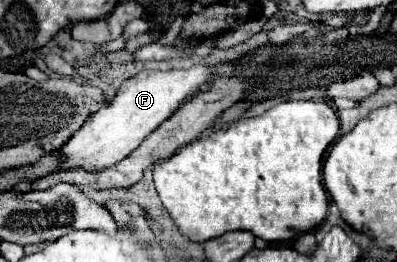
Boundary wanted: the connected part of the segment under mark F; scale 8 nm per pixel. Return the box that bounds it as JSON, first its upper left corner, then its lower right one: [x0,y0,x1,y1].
[57,65,219,173]

